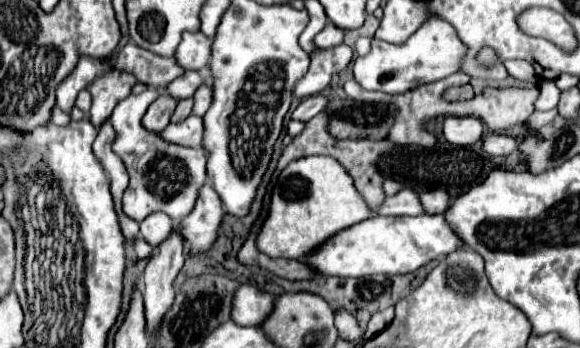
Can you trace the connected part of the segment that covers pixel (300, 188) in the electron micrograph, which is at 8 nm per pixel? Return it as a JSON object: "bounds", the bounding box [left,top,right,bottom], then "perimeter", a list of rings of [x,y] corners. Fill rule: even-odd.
{"bounds":[256,155,372,259],"perimeter":[[[322,155],[302,157],[290,161],[288,167],[278,175],[268,217],[256,237],[256,247],[270,257],[302,259],[334,233],[368,219],[370,215],[372,213],[368,211],[366,203],[362,203],[362,197],[358,197],[350,175],[342,171],[338,161]]]}

